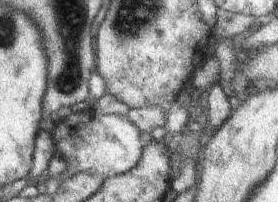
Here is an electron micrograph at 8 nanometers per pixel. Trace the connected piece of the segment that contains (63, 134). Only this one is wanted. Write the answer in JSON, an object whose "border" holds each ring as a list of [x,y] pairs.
{"border":[[[92,109],[87,113],[70,113],[55,125],[52,132],[55,156],[65,160],[69,169],[76,166],[79,172],[108,178],[133,169],[141,161],[143,147],[139,140],[140,131],[127,116],[101,115]]]}

